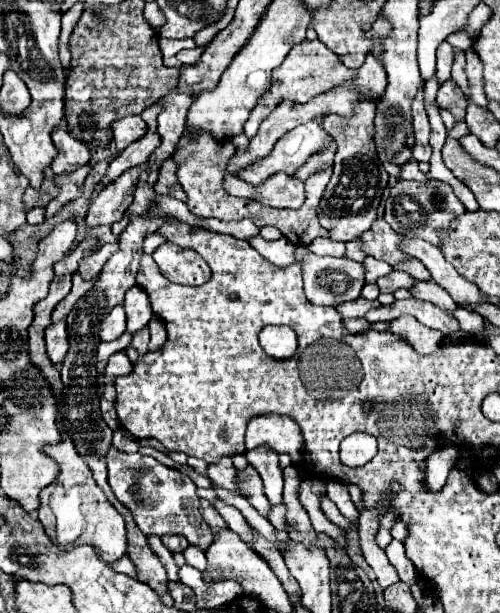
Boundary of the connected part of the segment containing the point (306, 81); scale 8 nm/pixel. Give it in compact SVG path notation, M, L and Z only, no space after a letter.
M304 40L304 44L298 44L296 48L292 48L292 52L282 62L282 66L274 68L272 88L264 94L264 100L260 100L260 104L252 110L252 116L248 118L248 122L244 126L244 134L248 136L248 140L254 138L256 132L258 132L260 122L266 120L268 112L272 112L282 100L306 103L320 92L326 92L328 88L334 88L336 84L352 80L354 76L356 76L356 70L350 70L342 62L338 62L338 56L334 52L330 52L320 40L314 40L314 42Z

